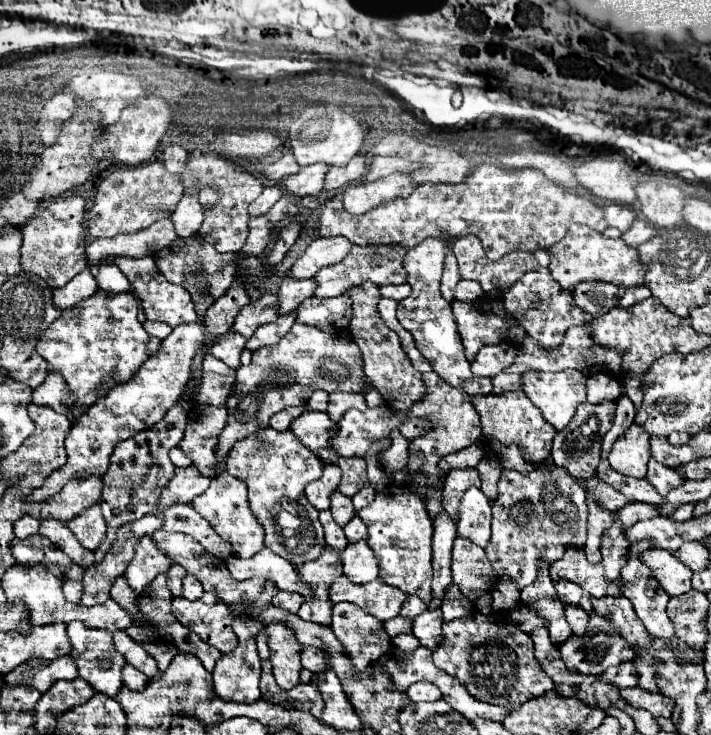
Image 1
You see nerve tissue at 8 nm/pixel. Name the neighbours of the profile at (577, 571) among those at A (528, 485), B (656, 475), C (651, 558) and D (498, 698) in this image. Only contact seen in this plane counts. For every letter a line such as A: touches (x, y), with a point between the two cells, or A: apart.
A: touches (565, 552)
B: apart
C: apart
D: apart

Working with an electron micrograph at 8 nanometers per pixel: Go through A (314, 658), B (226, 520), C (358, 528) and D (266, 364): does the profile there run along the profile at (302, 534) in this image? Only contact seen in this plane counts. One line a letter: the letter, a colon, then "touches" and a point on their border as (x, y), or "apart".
A: apart
B: touches (248, 502)
C: apart
D: touches (242, 439)

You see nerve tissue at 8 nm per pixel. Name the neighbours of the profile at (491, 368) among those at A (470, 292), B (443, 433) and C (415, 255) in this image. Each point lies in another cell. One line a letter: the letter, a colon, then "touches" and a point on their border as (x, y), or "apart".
A: apart
B: apart
C: touches (475, 374)

